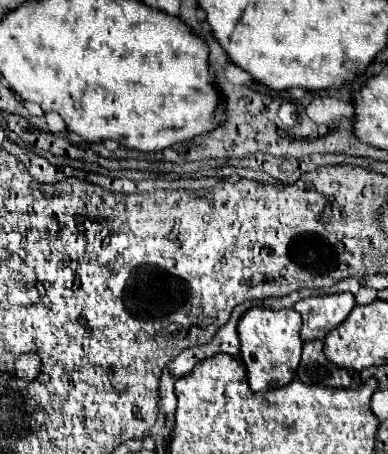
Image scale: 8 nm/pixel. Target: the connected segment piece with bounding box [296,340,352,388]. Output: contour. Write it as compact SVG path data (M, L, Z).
M320 340L306 342L302 348L302 360L296 370L298 378L306 384L320 384L320 386L338 386L338 388L348 388L352 384L352 376L330 364L322 352L324 344Z

